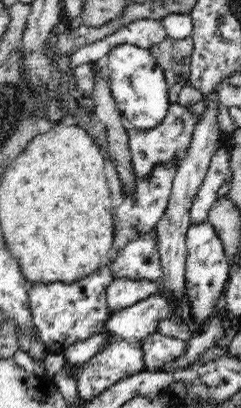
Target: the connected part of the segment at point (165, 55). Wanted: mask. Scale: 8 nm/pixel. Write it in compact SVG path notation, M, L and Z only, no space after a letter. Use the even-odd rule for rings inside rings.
M167 37L161 43L152 44L148 49L163 68L169 87L168 101L170 104L174 104L181 89L189 85L193 40L191 37L180 41Z

